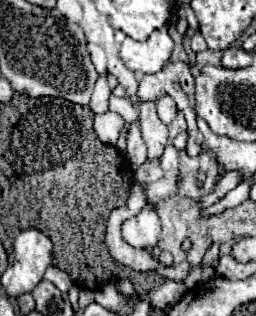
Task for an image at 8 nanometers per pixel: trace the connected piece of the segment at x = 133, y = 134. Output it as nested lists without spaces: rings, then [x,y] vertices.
[[[133,122],[129,132],[127,132],[127,158],[131,162],[131,168],[137,168],[147,160],[147,148],[141,138],[141,128],[139,122]]]

